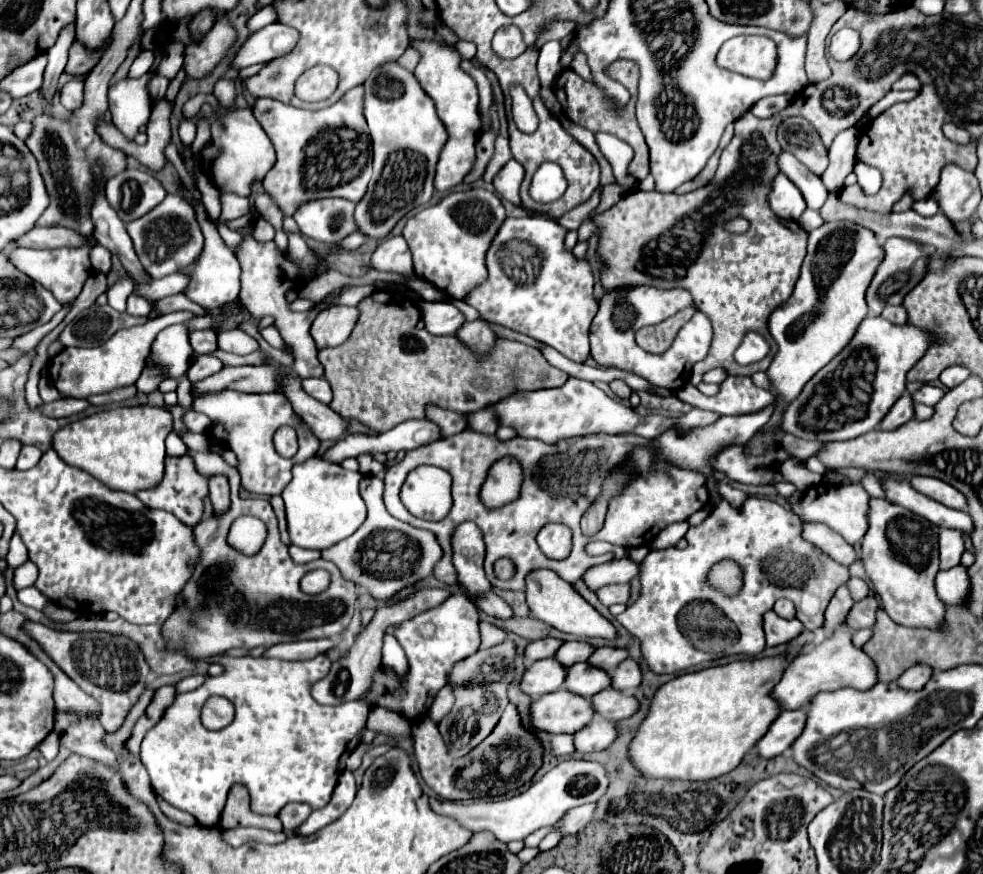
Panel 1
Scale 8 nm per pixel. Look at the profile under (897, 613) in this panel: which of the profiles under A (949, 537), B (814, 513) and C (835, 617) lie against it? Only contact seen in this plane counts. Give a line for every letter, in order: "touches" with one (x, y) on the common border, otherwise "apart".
A: touches (938, 549)
B: touches (868, 521)
C: apart

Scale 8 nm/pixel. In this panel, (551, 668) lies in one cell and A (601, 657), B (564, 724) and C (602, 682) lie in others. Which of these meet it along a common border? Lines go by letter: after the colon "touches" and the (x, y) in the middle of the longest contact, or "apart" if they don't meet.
A: apart
B: touches (547, 692)
C: touches (564, 677)

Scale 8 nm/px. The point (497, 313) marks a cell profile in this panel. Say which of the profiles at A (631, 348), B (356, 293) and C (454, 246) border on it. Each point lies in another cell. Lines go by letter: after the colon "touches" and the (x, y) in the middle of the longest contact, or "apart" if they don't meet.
A: touches (589, 327)
B: apart
C: touches (484, 259)

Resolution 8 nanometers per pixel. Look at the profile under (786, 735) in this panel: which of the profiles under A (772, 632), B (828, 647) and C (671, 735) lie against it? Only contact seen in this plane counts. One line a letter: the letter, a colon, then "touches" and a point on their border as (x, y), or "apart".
A: apart
B: touches (791, 709)
C: touches (767, 729)

